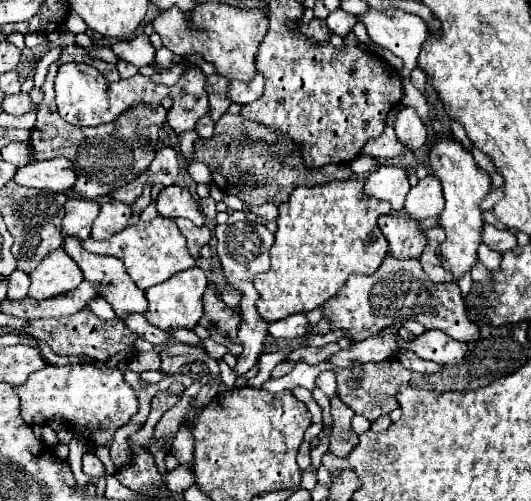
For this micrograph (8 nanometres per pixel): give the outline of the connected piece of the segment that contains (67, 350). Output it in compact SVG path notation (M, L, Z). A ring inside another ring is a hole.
M85 306L83 310L79 310L79 314L73 314L69 318L39 318L39 320L31 320L29 326L21 328L19 332L27 332L35 338L45 340L51 350L59 356L79 356L79 354L87 354L93 356L99 362L107 362L111 356L127 350L137 334L133 334L131 330L127 330L127 326L119 320L101 320L97 318L89 306Z

